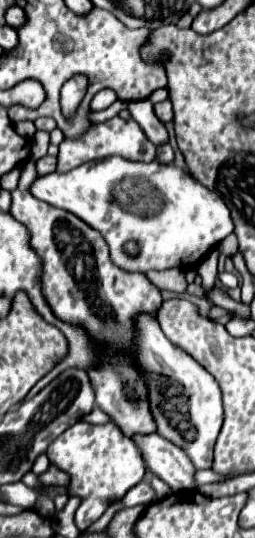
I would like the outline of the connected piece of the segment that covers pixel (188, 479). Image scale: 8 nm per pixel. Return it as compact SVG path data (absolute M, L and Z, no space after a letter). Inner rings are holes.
M160 434L136 436L134 444L142 452L146 466L174 492L194 488L194 466L178 446L164 440Z

